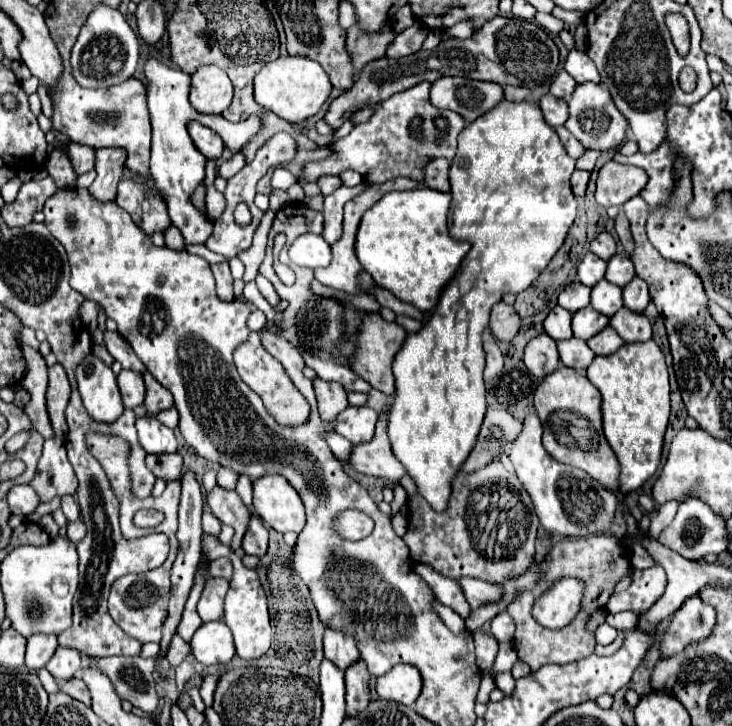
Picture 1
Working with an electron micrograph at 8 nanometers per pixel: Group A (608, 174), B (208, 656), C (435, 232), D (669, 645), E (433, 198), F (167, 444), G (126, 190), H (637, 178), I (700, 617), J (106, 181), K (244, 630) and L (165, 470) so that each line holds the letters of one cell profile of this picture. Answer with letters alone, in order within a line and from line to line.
A H
B
C E
D I
F
G
J
K
L

